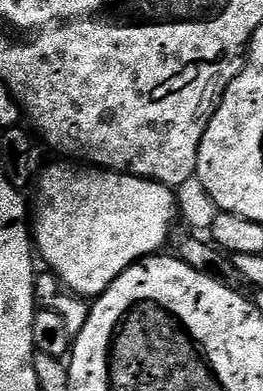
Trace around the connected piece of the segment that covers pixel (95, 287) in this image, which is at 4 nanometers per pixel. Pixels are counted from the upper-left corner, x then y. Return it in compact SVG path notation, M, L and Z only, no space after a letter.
M75 162L59 163L63 164L51 164L37 176L39 205L33 208L33 244L41 260L43 255L47 263L44 265L55 273L68 292L80 298L98 298L125 269L162 249L159 247L170 238L171 227L177 224L175 194L156 180L142 180L140 176L126 176L123 172L80 166Z

